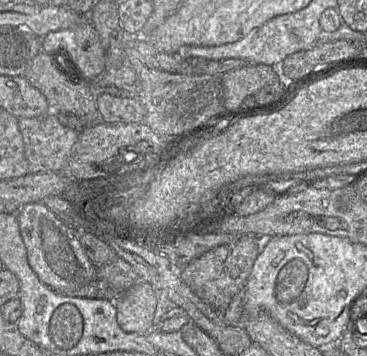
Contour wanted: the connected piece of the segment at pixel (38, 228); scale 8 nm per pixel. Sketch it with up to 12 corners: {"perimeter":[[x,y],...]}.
{"perimeter":[[42,202],[16,215],[29,265],[71,295],[97,279],[76,230]]}

